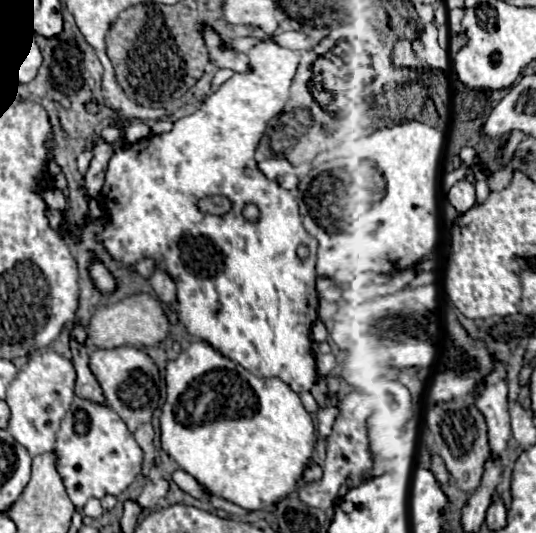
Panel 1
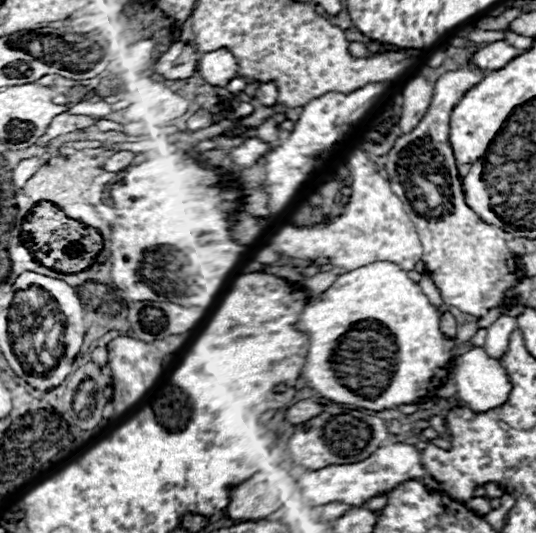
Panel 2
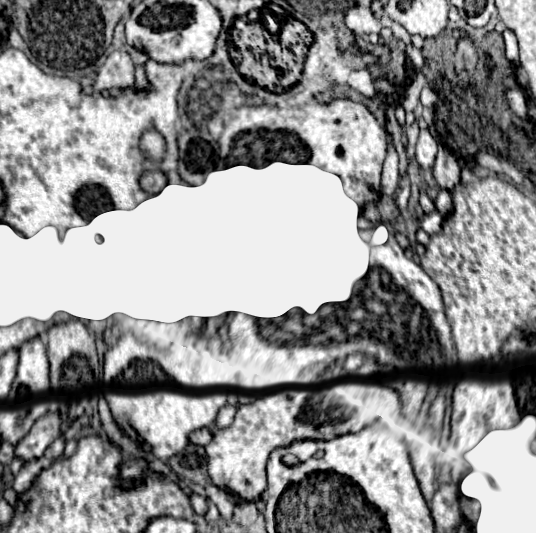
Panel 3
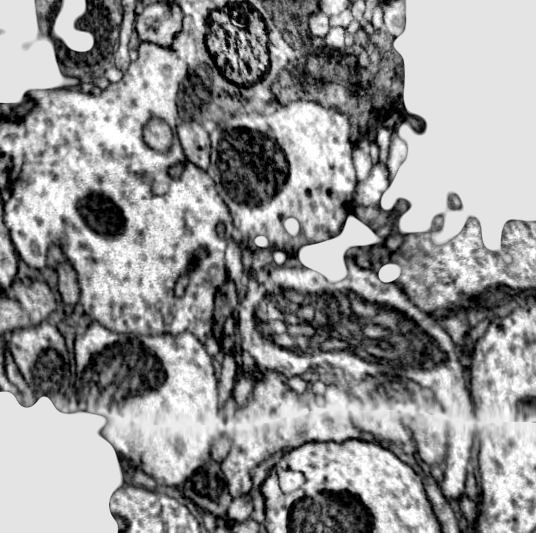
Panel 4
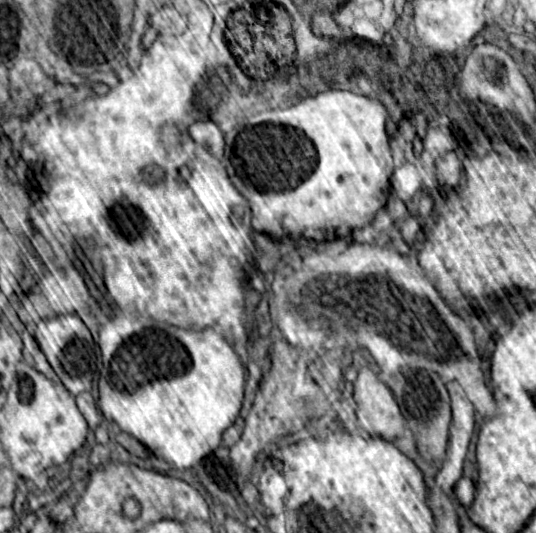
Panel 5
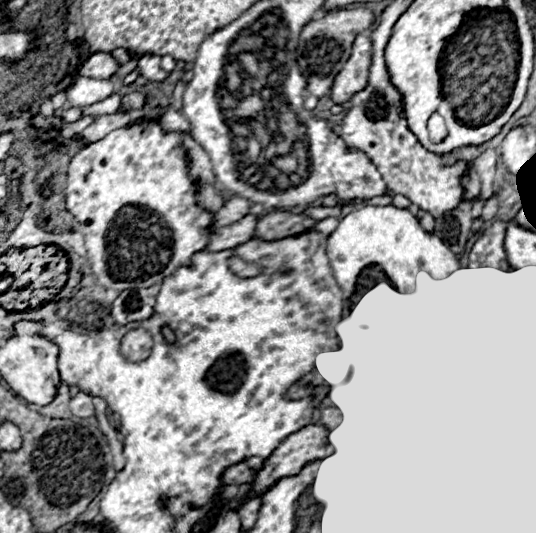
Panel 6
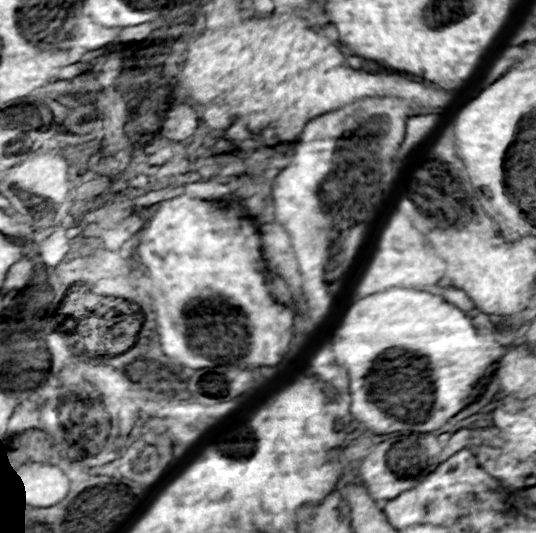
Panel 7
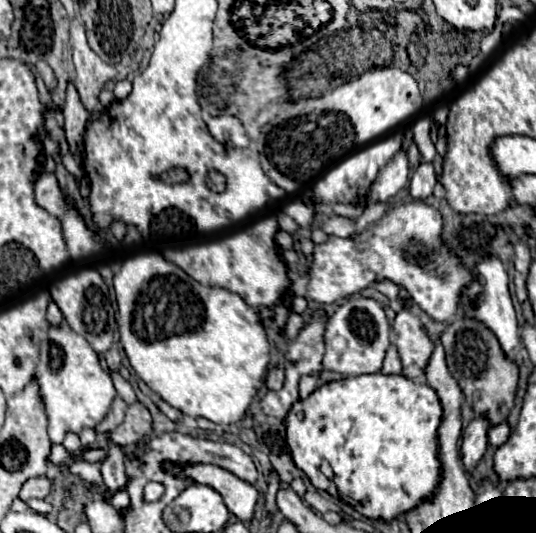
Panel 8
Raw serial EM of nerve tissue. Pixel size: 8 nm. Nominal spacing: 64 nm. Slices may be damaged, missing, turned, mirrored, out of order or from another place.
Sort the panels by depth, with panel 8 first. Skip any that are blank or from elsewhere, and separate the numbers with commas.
8, 1, 5, 4, 6, 3, 7, 2

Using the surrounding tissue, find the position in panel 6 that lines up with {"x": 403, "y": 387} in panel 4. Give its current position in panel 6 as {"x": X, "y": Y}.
{"x": 308, "y": 41}

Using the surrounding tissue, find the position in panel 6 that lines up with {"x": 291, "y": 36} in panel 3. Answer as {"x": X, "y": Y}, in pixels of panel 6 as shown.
{"x": 14, "y": 260}

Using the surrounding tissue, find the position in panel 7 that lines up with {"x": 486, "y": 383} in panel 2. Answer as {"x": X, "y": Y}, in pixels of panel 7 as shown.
{"x": 528, "y": 377}

